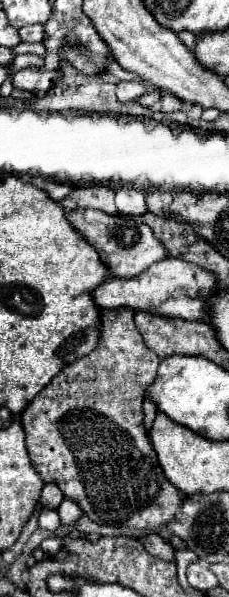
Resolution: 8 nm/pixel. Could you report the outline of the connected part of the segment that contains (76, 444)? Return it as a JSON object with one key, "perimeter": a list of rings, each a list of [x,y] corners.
{"perimeter":[[[119,308],[119,310],[103,310],[101,312],[101,336],[99,336],[99,344],[97,348],[87,354],[85,358],[79,358],[75,360],[73,364],[69,366],[63,366],[61,372],[27,404],[25,412],[21,412],[21,424],[23,424],[23,430],[25,430],[25,440],[27,440],[27,452],[29,452],[29,458],[33,462],[33,468],[37,470],[37,474],[43,478],[43,482],[57,482],[61,492],[71,498],[73,502],[79,504],[79,508],[83,510],[83,514],[87,514],[93,522],[99,522],[99,524],[111,524],[111,526],[127,526],[127,528],[139,528],[139,530],[157,530],[161,524],[167,524],[169,520],[173,520],[173,516],[181,510],[181,504],[183,504],[183,494],[173,486],[169,484],[169,480],[165,478],[165,474],[161,472],[161,466],[157,464],[157,454],[153,452],[151,444],[149,444],[149,438],[147,438],[147,432],[141,424],[143,420],[143,390],[147,390],[147,386],[155,380],[155,372],[157,372],[157,366],[159,366],[159,356],[155,352],[151,352],[149,348],[145,348],[143,340],[141,340],[141,334],[137,332],[135,324],[133,324],[133,310],[125,310],[125,308]]]}

